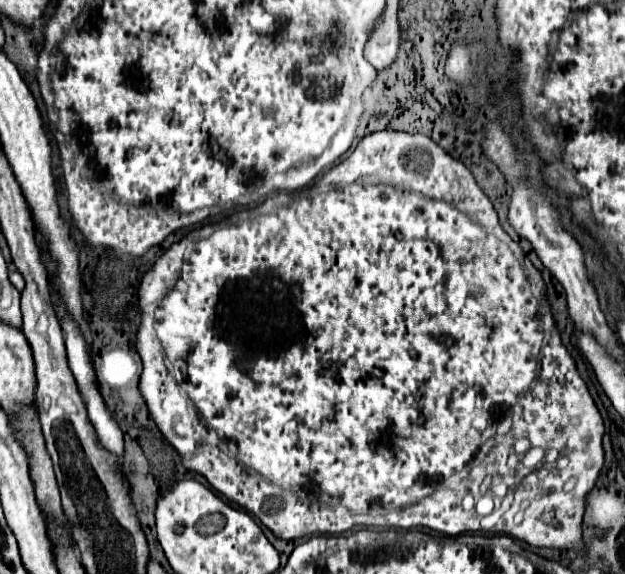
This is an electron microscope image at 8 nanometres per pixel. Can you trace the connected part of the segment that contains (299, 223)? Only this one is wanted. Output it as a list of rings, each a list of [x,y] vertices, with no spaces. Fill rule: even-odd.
[[[400,131],[370,133],[370,135],[366,135],[358,143],[358,147],[350,153],[350,157],[346,157],[340,165],[336,165],[330,171],[326,171],[324,177],[320,177],[316,181],[316,185],[306,187],[306,189],[296,191],[296,193],[290,193],[290,195],[276,195],[272,199],[266,199],[260,207],[250,209],[250,217],[248,217],[248,211],[240,211],[240,213],[228,217],[226,221],[222,221],[220,225],[222,227],[216,225],[212,229],[204,227],[202,231],[192,231],[180,243],[172,245],[156,261],[152,271],[148,271],[144,275],[144,279],[142,279],[142,283],[140,283],[138,288],[138,307],[140,312],[142,312],[142,323],[138,327],[136,347],[138,347],[138,353],[140,353],[142,363],[144,363],[144,371],[142,371],[142,377],[140,377],[140,391],[142,391],[144,399],[146,399],[146,405],[150,409],[152,419],[156,421],[158,429],[164,433],[168,443],[180,453],[182,463],[184,463],[186,469],[194,469],[196,473],[204,475],[208,479],[208,483],[218,493],[222,493],[228,501],[238,503],[240,507],[244,507],[250,513],[254,513],[280,539],[308,537],[308,535],[314,535],[314,533],[342,533],[342,531],[352,529],[354,525],[362,525],[362,527],[367,528],[372,526],[379,528],[402,527],[402,529],[430,527],[430,529],[446,533],[446,535],[460,535],[460,533],[468,533],[468,531],[502,532],[508,533],[510,537],[522,539],[522,541],[526,541],[526,543],[530,543],[534,547],[578,549],[578,551],[586,547],[584,539],[582,539],[584,497],[594,487],[594,483],[598,479],[598,473],[600,473],[600,469],[604,465],[604,449],[602,449],[602,435],[605,432],[604,423],[602,423],[602,417],[600,417],[600,413],[598,413],[598,409],[596,409],[596,405],[594,405],[594,401],[592,401],[592,397],[588,393],[586,383],[582,381],[582,377],[576,371],[574,359],[570,357],[570,353],[560,343],[560,337],[558,337],[556,329],[548,327],[548,323],[546,323],[550,319],[550,313],[548,313],[550,309],[548,309],[548,303],[546,303],[546,293],[544,293],[546,285],[541,272],[534,267],[520,245],[513,241],[504,231],[499,223],[494,205],[482,193],[482,189],[476,185],[472,173],[464,167],[462,161],[452,159],[442,147],[438,147],[426,135],[410,135],[410,133],[400,133]],[[172,365],[178,365],[178,371],[180,371],[178,375],[174,375]],[[230,441],[236,443],[238,453],[232,453],[232,451],[228,451],[228,447],[224,447]],[[532,447],[544,449],[544,463],[532,473],[518,480],[519,476],[515,476],[517,464],[522,461],[524,455]],[[506,473],[514,473],[514,483],[512,483],[512,487],[506,491],[506,495],[502,499],[496,499],[496,497],[490,495],[490,485],[496,481],[496,477],[506,475]]]

